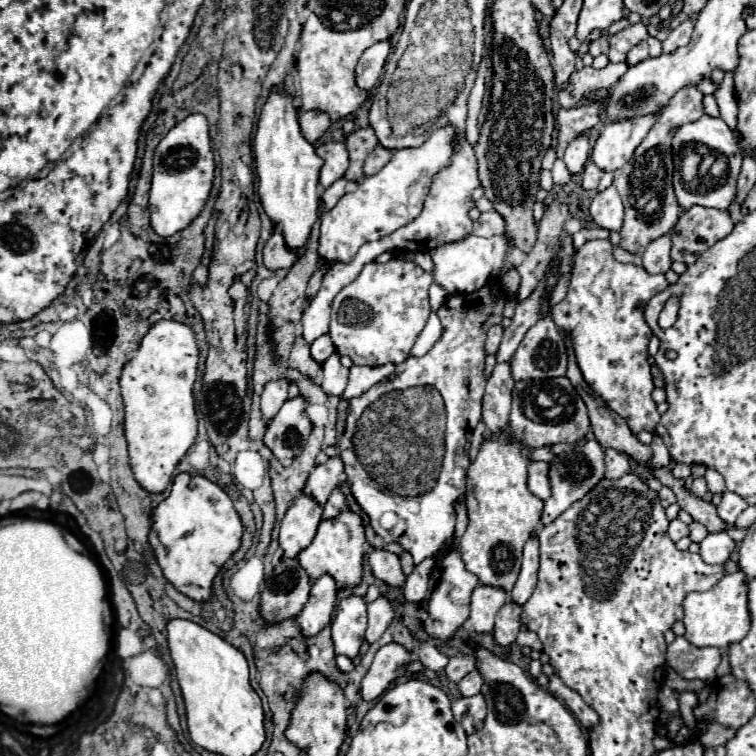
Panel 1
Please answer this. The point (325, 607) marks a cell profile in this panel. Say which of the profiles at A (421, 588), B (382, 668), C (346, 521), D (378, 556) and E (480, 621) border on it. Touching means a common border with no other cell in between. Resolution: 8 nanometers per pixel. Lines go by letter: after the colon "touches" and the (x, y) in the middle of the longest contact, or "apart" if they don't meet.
A: apart
B: apart
C: touches (328, 575)
D: apart
E: apart

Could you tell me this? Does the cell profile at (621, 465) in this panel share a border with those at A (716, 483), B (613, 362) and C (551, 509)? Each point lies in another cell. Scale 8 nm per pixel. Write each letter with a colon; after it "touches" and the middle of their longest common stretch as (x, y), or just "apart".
A: apart
B: apart
C: touches (604, 463)

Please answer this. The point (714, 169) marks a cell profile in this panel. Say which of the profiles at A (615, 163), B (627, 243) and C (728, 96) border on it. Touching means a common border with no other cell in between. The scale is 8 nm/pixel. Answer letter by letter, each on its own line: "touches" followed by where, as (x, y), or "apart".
A: apart
B: touches (672, 158)
C: touches (726, 124)

